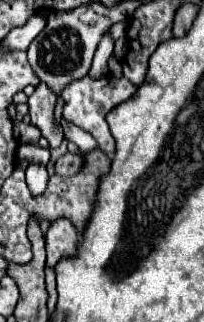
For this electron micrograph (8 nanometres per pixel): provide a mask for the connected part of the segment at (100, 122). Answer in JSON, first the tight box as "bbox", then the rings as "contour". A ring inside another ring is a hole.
{"bbox":[60,74,138,160],"contour":[[[108,74],[108,76],[102,76],[102,78],[94,80],[94,78],[90,78],[90,76],[84,76],[84,78],[80,78],[80,80],[72,80],[72,82],[60,92],[60,98],[64,100],[64,110],[62,110],[62,114],[64,114],[64,118],[66,118],[68,122],[72,122],[74,126],[78,126],[78,128],[90,132],[90,134],[96,138],[98,146],[100,146],[100,148],[108,154],[108,158],[112,160],[114,150],[116,150],[116,142],[114,142],[114,138],[112,138],[112,134],[110,134],[110,128],[108,128],[108,124],[106,124],[106,114],[108,114],[112,108],[116,108],[120,102],[130,100],[130,98],[136,94],[136,90],[138,90],[138,86],[136,86],[136,84],[130,84],[128,78],[116,78],[116,76]]]}

